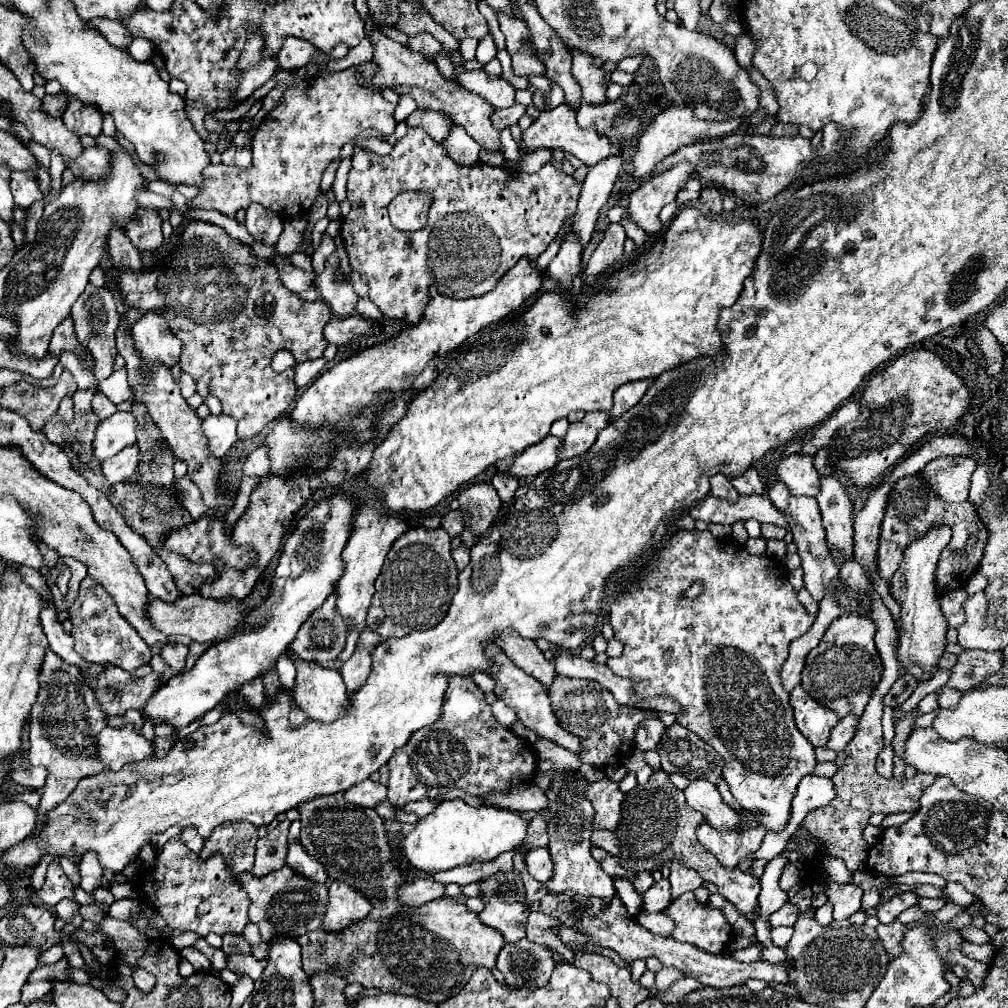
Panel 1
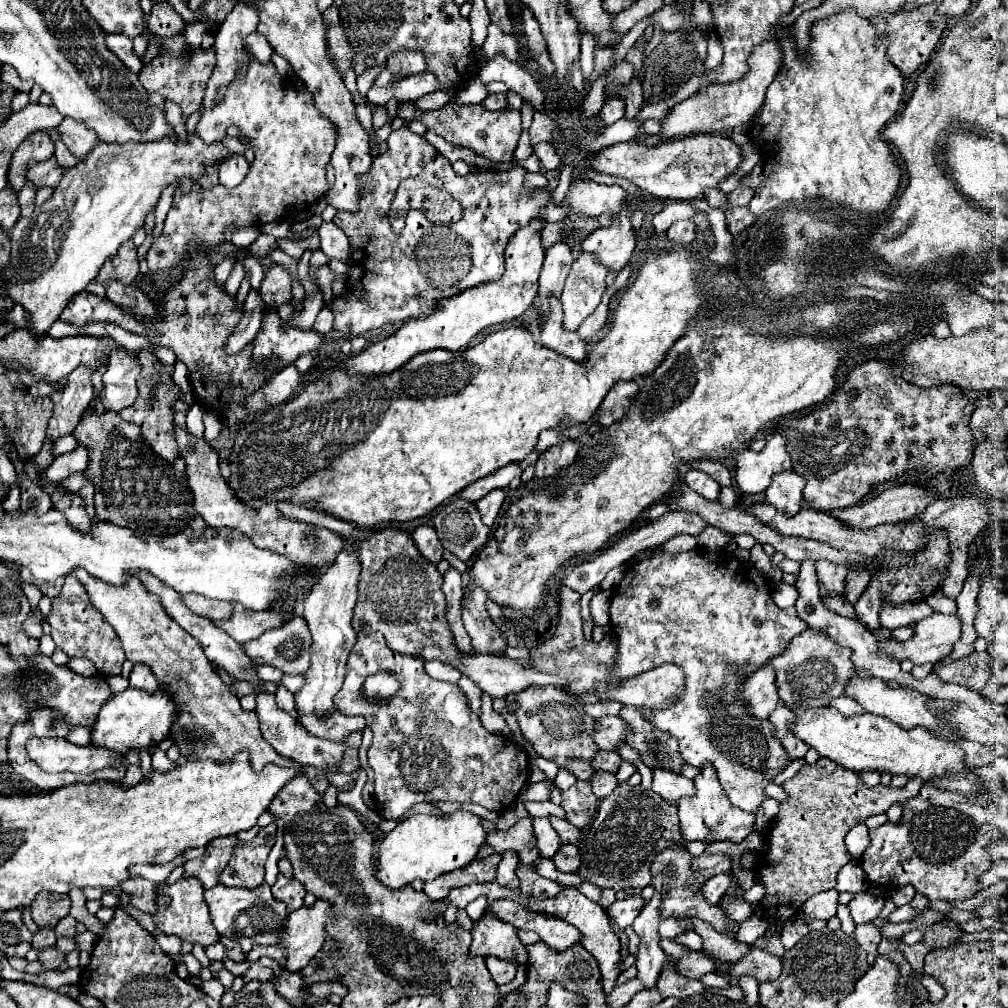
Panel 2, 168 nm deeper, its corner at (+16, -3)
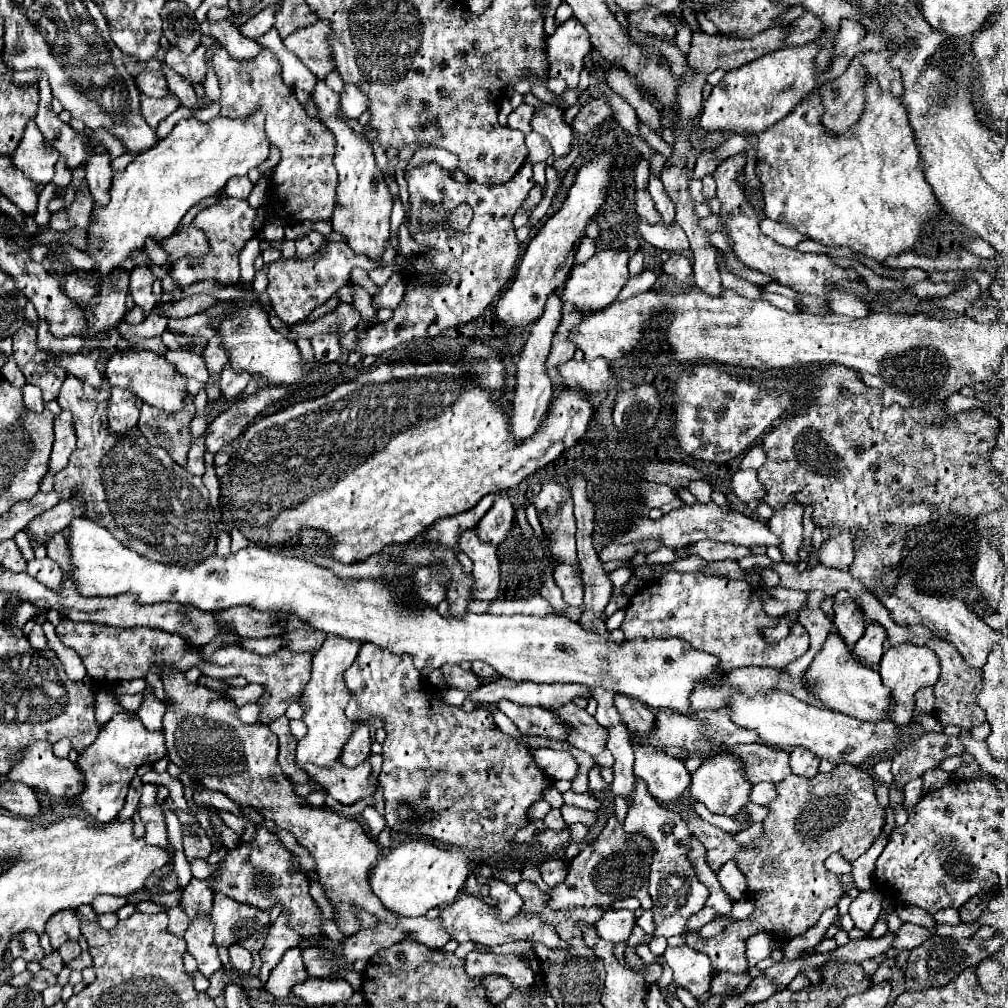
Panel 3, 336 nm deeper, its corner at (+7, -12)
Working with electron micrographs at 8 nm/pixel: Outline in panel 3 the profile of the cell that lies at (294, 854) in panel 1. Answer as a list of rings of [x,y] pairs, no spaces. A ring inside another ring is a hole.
[[[281,913],[277,917],[277,921],[271,925],[269,937],[265,939],[265,947],[261,949],[261,971],[259,971],[259,979],[265,983],[271,969],[279,963],[279,959],[283,957],[285,949],[297,947],[303,941],[301,935],[297,935],[297,931],[293,927],[289,927],[289,913]]]

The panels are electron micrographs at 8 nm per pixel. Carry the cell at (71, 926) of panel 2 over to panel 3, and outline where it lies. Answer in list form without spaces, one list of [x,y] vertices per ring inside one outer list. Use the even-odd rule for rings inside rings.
[[[65,941],[57,951],[59,951],[59,955],[63,957],[65,963],[71,963],[81,953],[81,947],[79,947],[77,941]]]

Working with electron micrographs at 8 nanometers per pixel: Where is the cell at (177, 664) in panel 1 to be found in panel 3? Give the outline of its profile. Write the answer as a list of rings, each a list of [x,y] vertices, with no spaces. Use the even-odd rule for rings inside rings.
[[[147,685],[145,691],[143,691],[143,703],[141,703],[137,715],[141,717],[141,721],[143,721],[143,725],[145,725],[147,729],[155,731],[155,729],[163,729],[163,727],[161,727],[161,717],[163,717],[163,713],[165,713],[165,703],[159,701],[159,699],[155,697],[153,689]]]

